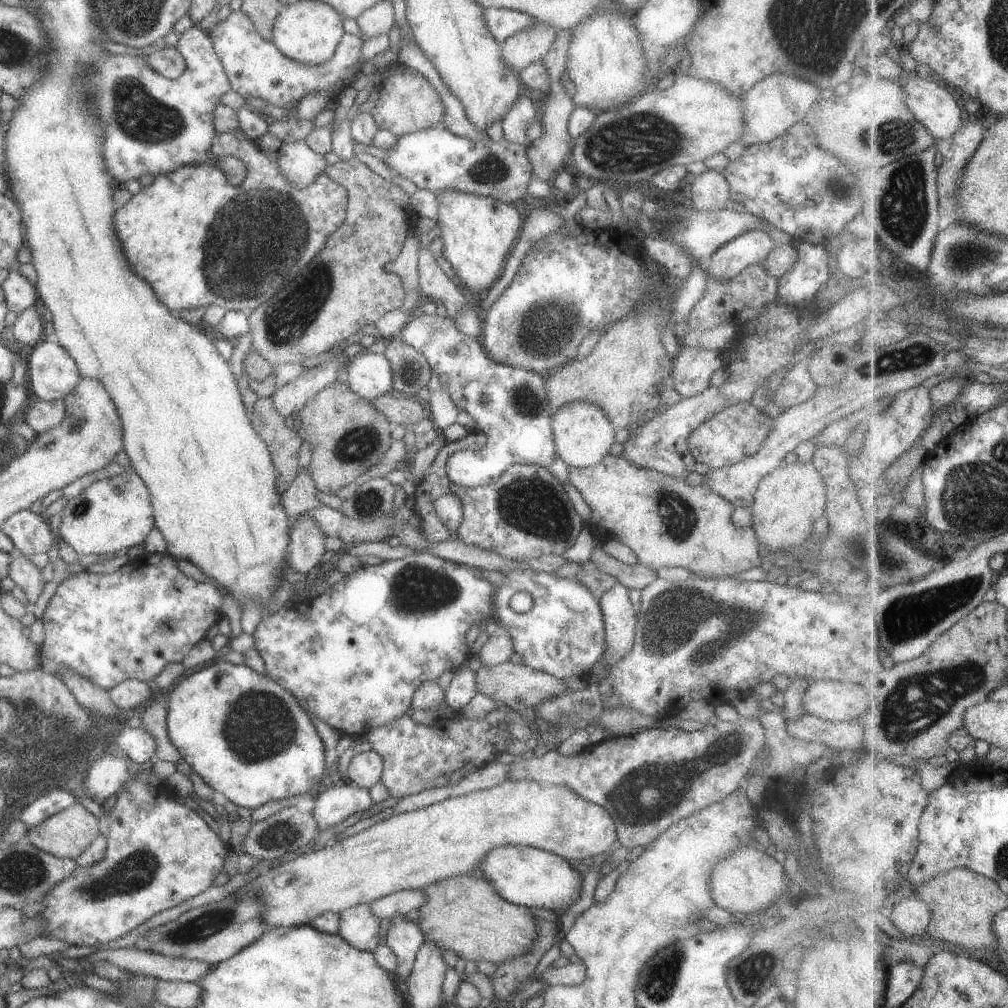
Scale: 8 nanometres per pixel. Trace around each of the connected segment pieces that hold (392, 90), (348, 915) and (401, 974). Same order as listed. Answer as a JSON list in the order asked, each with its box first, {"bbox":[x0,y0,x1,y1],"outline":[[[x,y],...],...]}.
[{"bbox":[370,66,444,138],"outline":[[[405,66],[390,67],[392,70],[389,73],[393,74],[382,80],[380,97],[370,111],[377,128],[388,130],[398,138],[407,133],[439,126],[444,109],[430,82],[419,72]]]},{"bbox":[336,903,379,951],"outline":[[[357,903],[343,909],[336,934],[360,951],[371,951],[379,943],[379,919],[372,913],[369,903]]]},{"bbox":[384,916,424,982],"outline":[[[396,916],[390,920],[384,938],[385,945],[394,952],[396,958],[394,978],[404,982],[412,967],[416,950],[424,940],[421,929],[415,921]]]}]

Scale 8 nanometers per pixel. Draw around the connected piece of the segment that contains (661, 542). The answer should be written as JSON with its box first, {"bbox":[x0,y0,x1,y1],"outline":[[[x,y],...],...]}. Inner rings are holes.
{"bbox":[567,453,760,579],"outline":[[[607,453],[599,462],[584,467],[567,467],[568,481],[590,508],[589,528],[597,542],[617,541],[630,548],[638,564],[649,570],[679,567],[697,577],[716,579],[731,577],[749,568],[760,566],[756,538],[751,527],[735,528],[730,521],[732,504],[713,491],[688,486],[682,478],[665,476],[654,470],[642,469],[627,462],[623,456]]]}

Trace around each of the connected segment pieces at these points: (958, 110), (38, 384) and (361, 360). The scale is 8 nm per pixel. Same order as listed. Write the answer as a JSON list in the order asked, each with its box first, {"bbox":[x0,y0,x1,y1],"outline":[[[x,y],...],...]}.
[{"bbox":[900,71,964,139],"outline":[[[908,71],[900,77],[906,90],[906,101],[913,114],[936,139],[952,137],[964,123],[963,108],[945,84],[920,78]]]},{"bbox":[26,339,81,401],"outline":[[[45,339],[26,357],[31,394],[41,401],[62,399],[81,378],[74,360],[56,342]]]},{"bbox":[344,348,392,401],"outline":[[[356,348],[352,350],[344,371],[347,373],[347,388],[362,399],[371,401],[392,392],[392,370],[389,361],[382,354]]]}]

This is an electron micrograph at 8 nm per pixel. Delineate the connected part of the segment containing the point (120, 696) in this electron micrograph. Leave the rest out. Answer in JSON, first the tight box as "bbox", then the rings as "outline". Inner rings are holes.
{"bbox":[107,679,156,713],"outline":[[[125,679],[107,691],[109,700],[124,713],[130,713],[135,706],[147,702],[156,693],[149,689],[145,681]]]}

